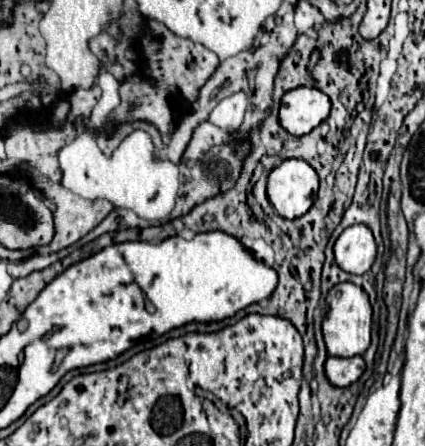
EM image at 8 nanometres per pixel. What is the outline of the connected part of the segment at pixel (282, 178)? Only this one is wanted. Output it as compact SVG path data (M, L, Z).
M286 159L268 177L268 199L284 219L302 217L318 191L316 171L302 159Z

